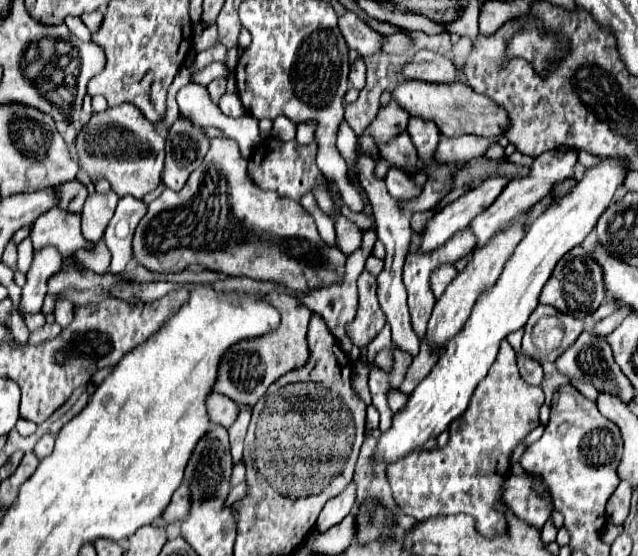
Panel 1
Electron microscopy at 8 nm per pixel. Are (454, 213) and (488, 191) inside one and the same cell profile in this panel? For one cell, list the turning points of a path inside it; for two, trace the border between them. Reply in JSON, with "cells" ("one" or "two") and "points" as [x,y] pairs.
{"cells":"one","points":[[471,199]]}

